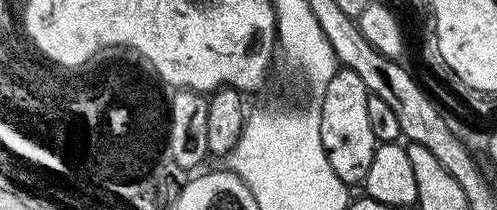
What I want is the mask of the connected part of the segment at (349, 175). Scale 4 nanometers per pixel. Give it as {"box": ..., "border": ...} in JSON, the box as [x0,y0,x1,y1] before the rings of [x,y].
{"box":[319,70,378,187],"border":[[[337,70],[335,76],[323,86],[320,110],[319,130],[322,134],[323,147],[330,159],[334,173],[345,185],[352,187],[361,184],[373,162],[374,151],[378,144],[371,130],[370,117],[367,114],[369,91],[363,79],[354,71]]]}

